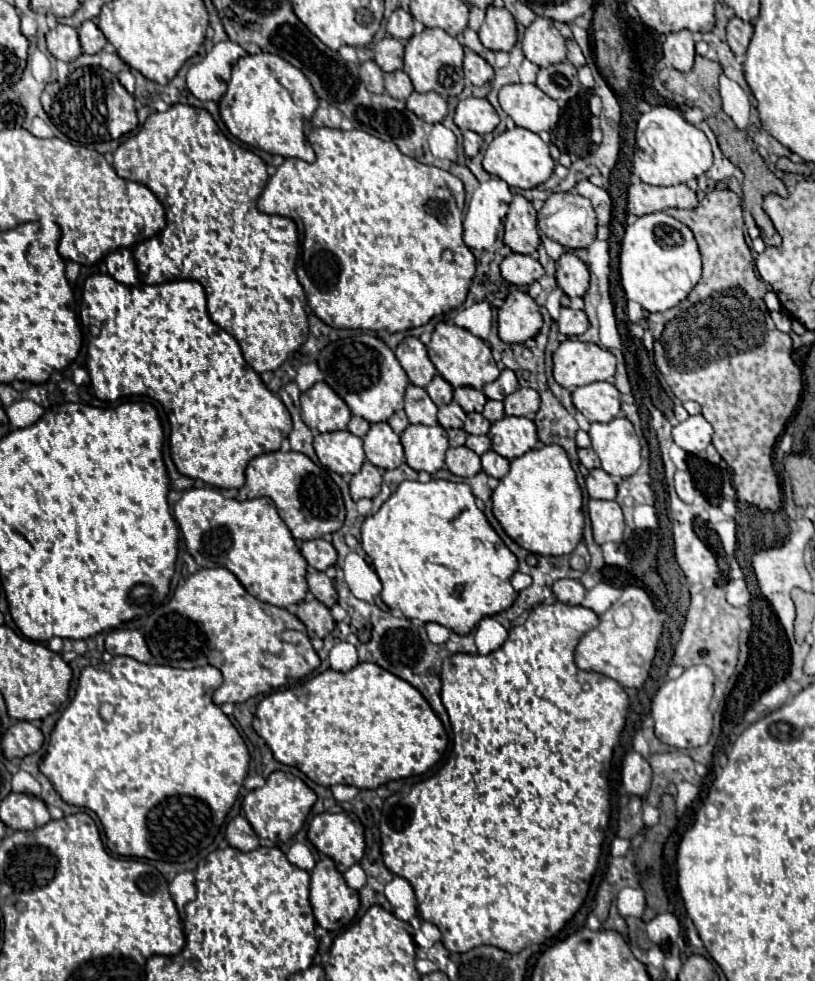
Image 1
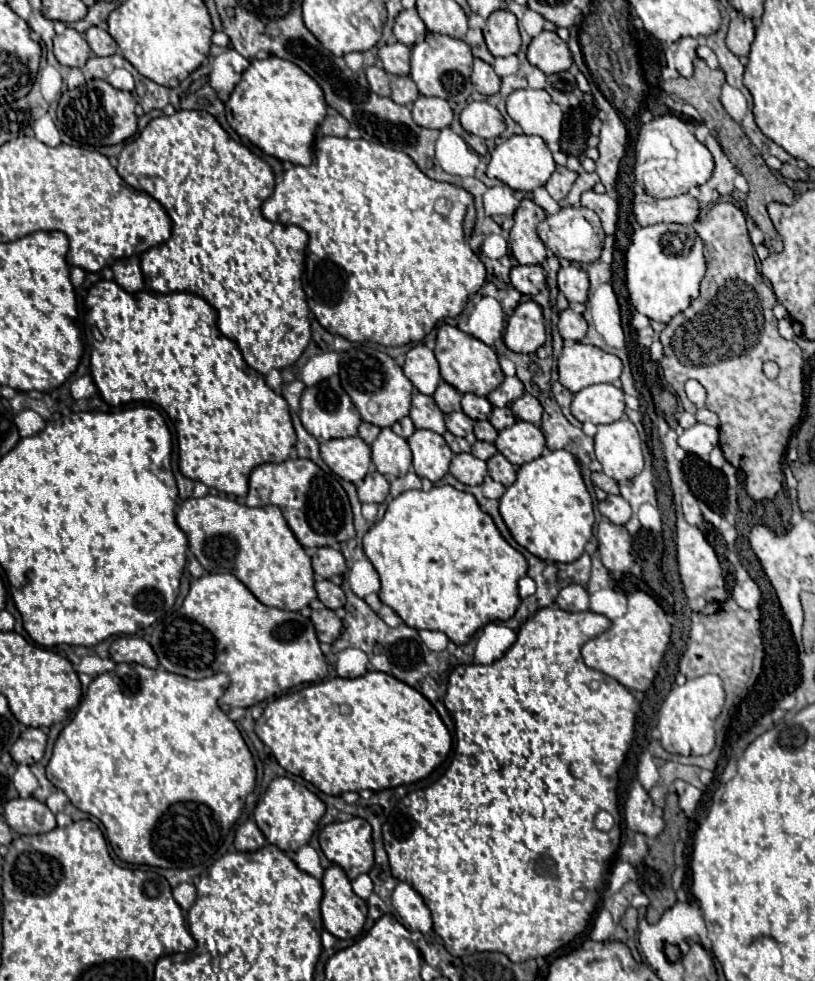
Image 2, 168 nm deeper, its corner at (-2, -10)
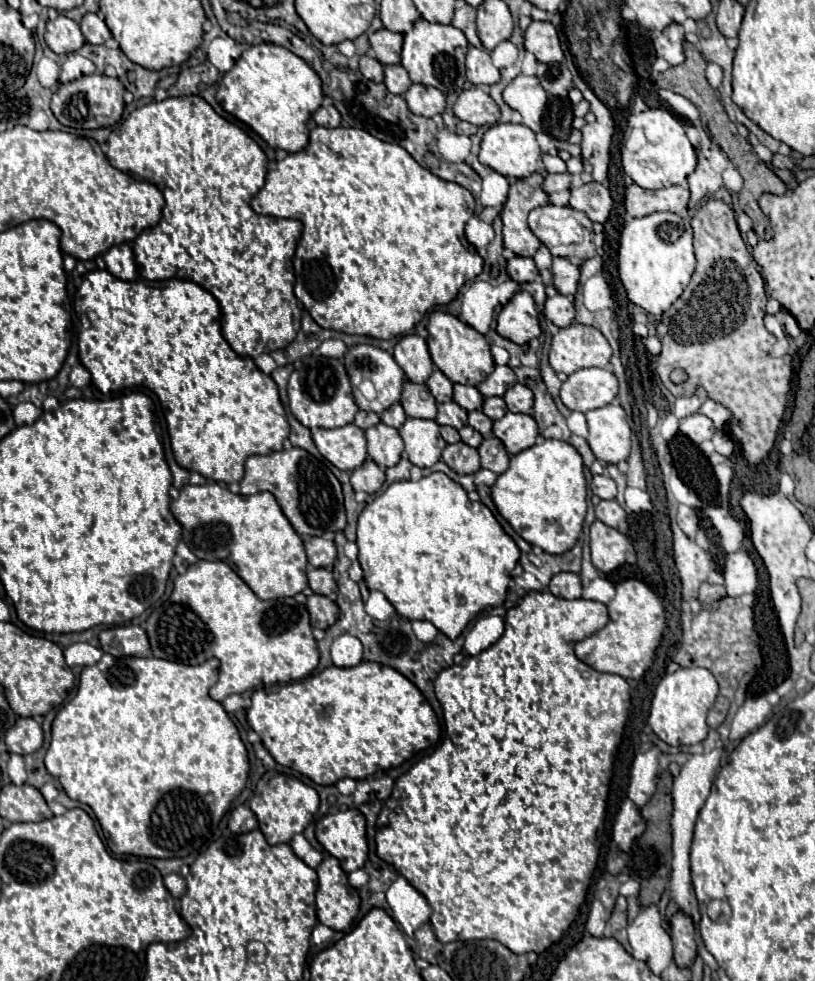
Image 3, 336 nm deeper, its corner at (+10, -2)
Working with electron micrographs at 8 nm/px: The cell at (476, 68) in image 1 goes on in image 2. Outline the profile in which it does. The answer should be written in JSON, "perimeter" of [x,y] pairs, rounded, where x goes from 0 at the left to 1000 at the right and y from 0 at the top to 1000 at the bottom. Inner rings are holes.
{"perimeter":[[[582,59],[582,69],[579,69],[579,88],[584,94],[601,98],[601,96],[611,96],[613,92],[613,80],[609,77],[609,73],[604,71],[601,65],[591,63],[589,59]]]}

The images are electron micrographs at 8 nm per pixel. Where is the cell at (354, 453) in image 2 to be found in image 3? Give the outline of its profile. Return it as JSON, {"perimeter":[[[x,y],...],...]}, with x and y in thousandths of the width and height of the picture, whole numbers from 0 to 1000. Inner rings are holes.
{"perimeter":[[[437,432],[420,436],[383,436],[383,446],[393,463],[417,479],[434,479],[449,469],[449,444]]]}

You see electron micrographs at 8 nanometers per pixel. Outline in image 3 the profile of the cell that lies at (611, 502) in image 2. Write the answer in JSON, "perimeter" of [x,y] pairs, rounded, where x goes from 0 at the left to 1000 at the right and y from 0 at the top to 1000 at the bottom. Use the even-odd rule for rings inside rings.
{"perimeter":[[[739,510],[731,516],[731,528],[748,538],[758,538],[761,532],[768,530],[768,522],[761,518],[756,510]]]}

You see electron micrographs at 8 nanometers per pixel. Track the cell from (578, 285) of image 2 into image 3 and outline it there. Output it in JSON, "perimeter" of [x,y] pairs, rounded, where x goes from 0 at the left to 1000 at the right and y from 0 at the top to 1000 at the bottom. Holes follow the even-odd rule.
{"perimeter":[[[680,263],[677,279],[680,279],[680,292],[687,300],[694,302],[707,300],[712,283],[712,273],[707,269],[702,269],[697,263]]]}

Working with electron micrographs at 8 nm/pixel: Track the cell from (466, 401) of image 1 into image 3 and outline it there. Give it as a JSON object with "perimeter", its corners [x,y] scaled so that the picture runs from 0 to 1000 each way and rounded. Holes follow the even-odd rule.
{"perimeter":[[[557,391],[557,410],[572,416],[574,420],[579,418],[591,418],[594,404],[582,396],[582,393],[569,393],[569,391]]]}

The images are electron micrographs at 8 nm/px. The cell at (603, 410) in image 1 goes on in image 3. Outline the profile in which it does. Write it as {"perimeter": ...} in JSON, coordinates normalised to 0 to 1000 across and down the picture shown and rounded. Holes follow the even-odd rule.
{"perimeter":[[[714,375],[694,385],[687,398],[690,410],[699,418],[721,420],[753,410],[758,385],[741,375]]]}

